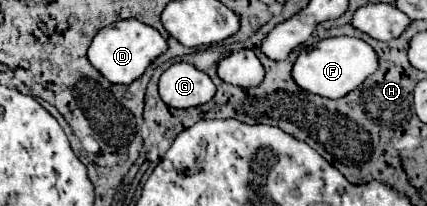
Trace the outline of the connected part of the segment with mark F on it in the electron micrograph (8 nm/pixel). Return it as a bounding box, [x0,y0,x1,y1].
[291,37,379,99]

